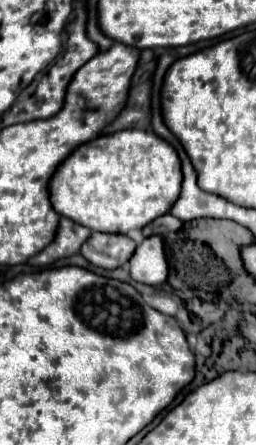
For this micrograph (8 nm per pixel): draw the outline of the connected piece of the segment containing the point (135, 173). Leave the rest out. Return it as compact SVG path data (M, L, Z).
M116 131L78 145L48 183L52 207L92 231L130 233L168 213L180 195L182 169L176 151L150 131Z

